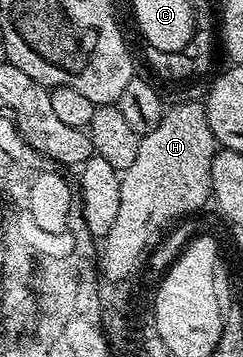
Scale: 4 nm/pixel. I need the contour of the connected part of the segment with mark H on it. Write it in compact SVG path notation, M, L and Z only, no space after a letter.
M184 101L165 112L160 125L154 131L143 134L138 147L138 159L130 163L128 169L123 170L120 178L120 202L118 203L118 216L114 219L114 227L108 232L108 250L105 258L98 259L101 270L107 271L112 278L124 277L129 274L135 278L133 270L137 266L142 269L145 265L140 262L140 253L145 247L153 248L154 239L167 227L171 221L184 217L187 213L196 213L204 204L209 204L212 195L210 183L210 163L214 163L214 155L218 142L214 131L210 131L210 119L205 102Z

